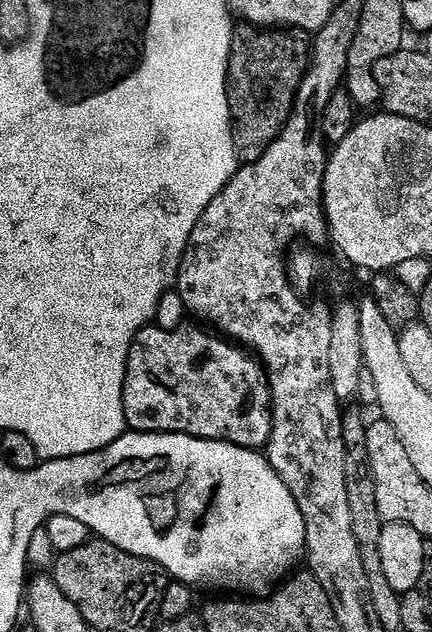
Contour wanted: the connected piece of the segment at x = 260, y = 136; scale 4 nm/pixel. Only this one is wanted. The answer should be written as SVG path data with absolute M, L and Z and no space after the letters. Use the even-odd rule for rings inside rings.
M242 24L233 31L230 40L230 59L226 69L226 95L230 109L230 124L234 127L234 151L238 154L239 163L253 164L261 160L264 152L282 135L286 122L294 107L300 84L310 67L312 49L305 37L294 32L275 32L270 28L259 28Z

